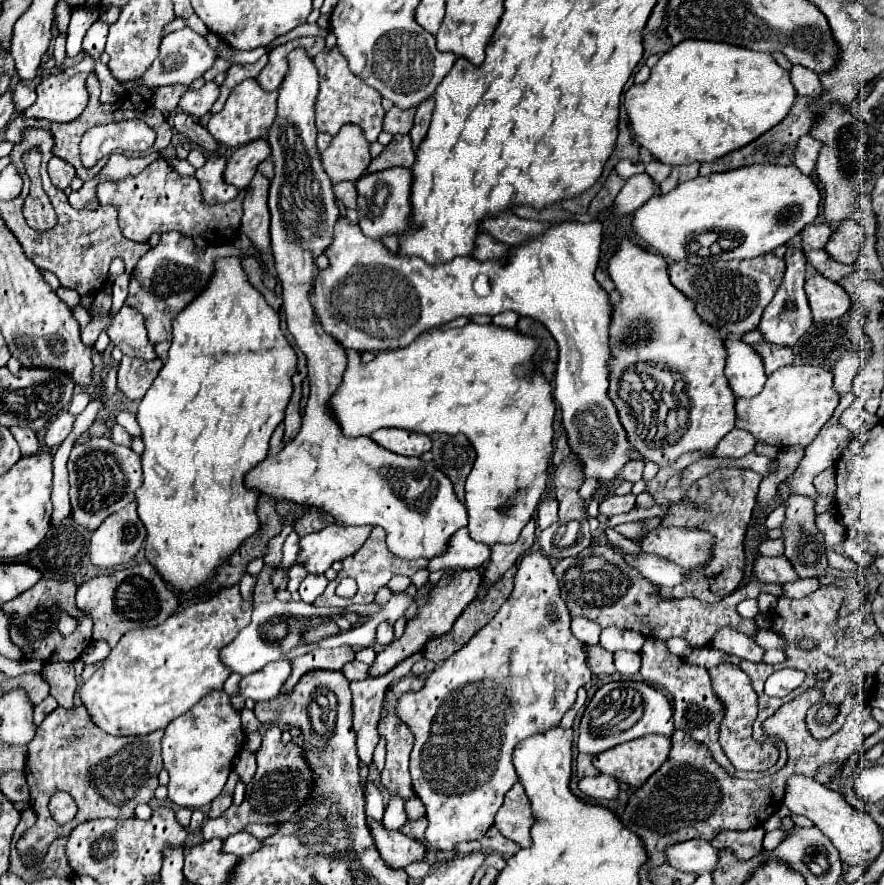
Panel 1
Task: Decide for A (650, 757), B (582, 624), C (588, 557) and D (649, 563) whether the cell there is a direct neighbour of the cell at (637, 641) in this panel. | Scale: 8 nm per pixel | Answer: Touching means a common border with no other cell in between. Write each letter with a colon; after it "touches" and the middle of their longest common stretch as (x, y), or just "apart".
A: apart
B: touches (599, 636)
C: touches (626, 629)
D: apart

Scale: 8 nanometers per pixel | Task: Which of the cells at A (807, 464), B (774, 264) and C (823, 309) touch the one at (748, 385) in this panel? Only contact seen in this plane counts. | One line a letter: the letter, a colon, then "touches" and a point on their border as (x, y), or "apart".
A: apart
B: touches (732, 336)
C: apart

